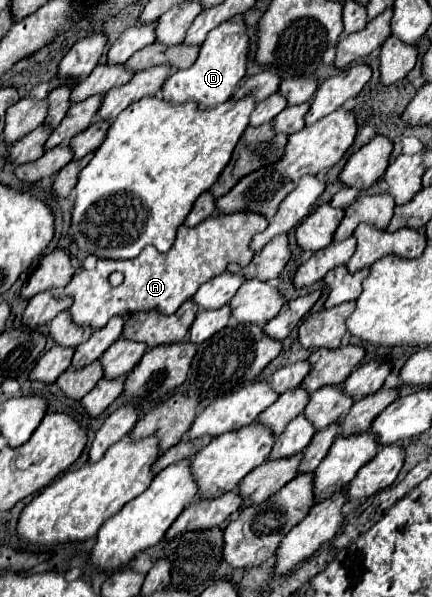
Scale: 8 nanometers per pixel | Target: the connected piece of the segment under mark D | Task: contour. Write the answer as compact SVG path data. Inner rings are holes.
M243 16L229 18L227 22L219 24L215 30L209 32L193 66L185 68L185 70L175 70L175 74L171 74L165 80L165 84L161 88L161 96L171 102L185 102L185 100L199 102L201 108L221 104L233 96L233 92L237 90L237 84L245 76L247 56L249 56L247 24L245 24Z

